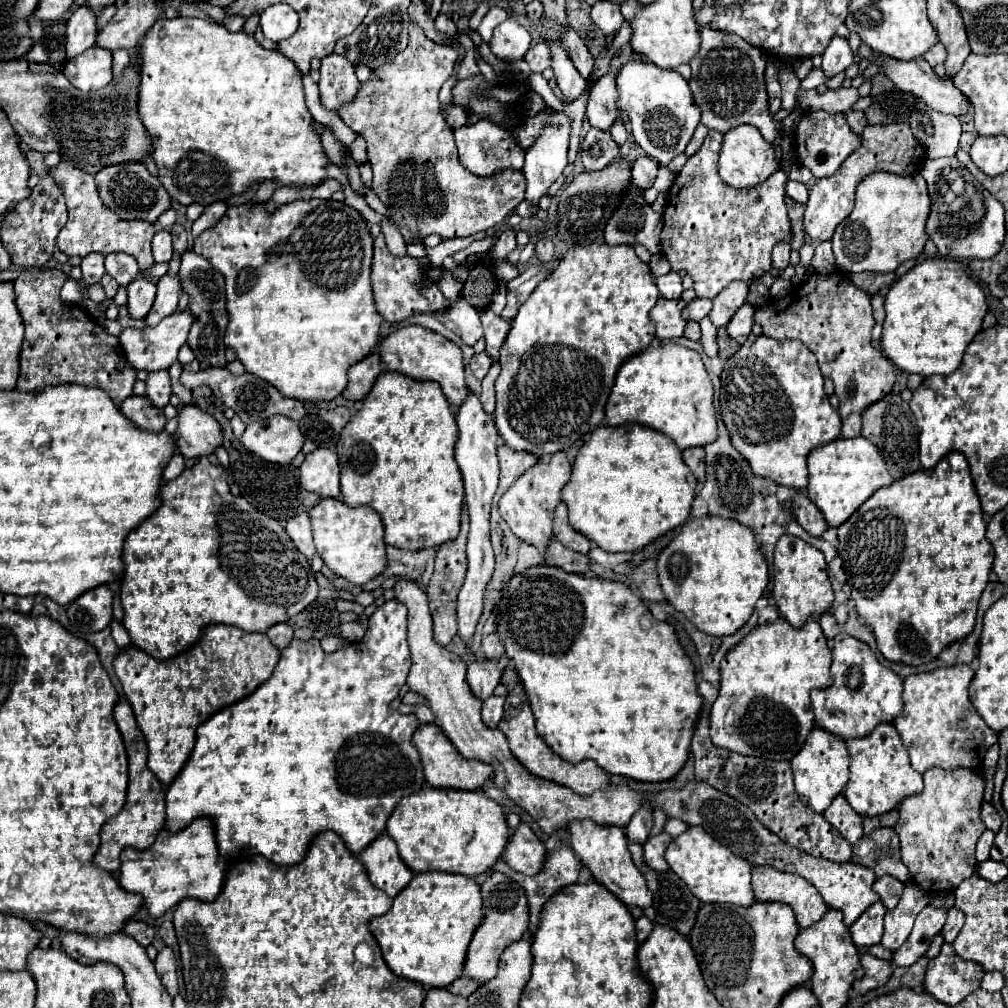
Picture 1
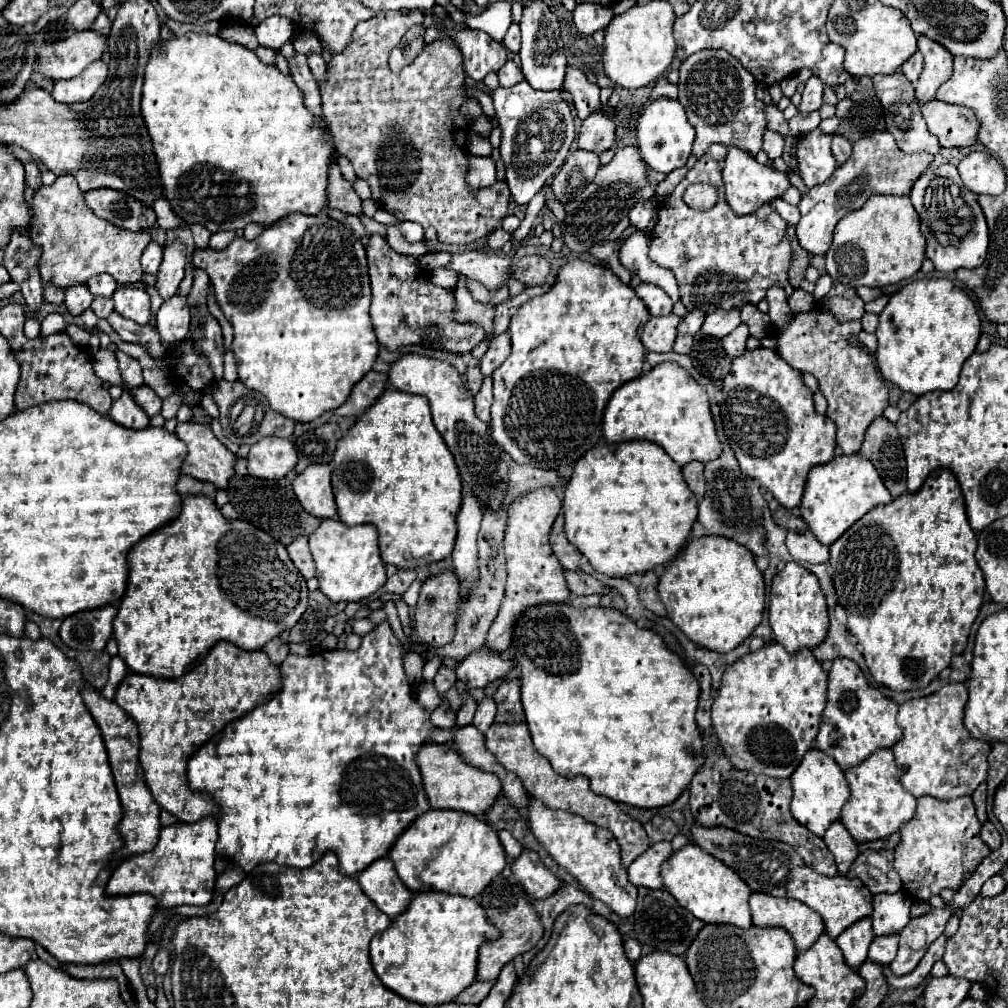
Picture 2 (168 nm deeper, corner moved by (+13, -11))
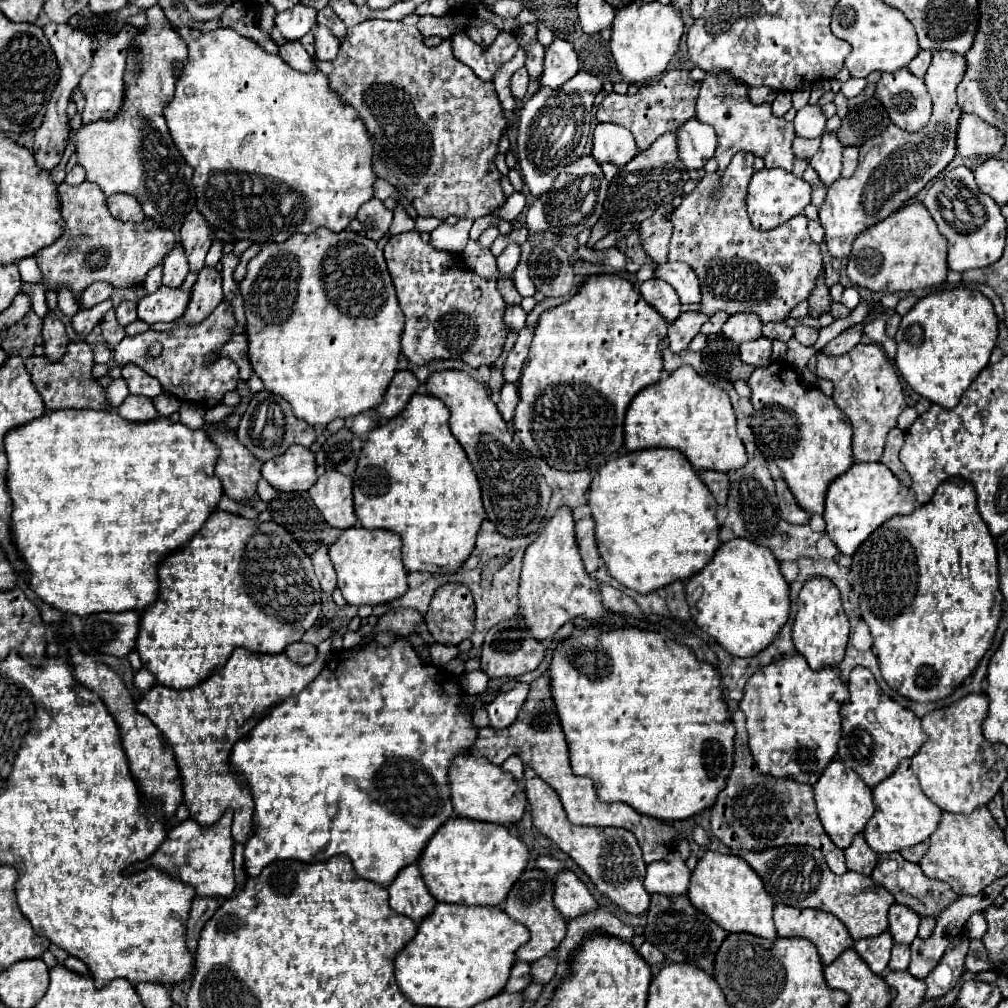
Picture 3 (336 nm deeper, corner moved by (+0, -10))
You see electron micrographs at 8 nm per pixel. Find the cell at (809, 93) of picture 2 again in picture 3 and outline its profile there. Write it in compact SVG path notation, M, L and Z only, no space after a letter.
M805 105L803 109L797 111L795 117L795 135L797 137L805 137L805 139L813 139L823 135L825 131L825 115L821 113L819 105Z

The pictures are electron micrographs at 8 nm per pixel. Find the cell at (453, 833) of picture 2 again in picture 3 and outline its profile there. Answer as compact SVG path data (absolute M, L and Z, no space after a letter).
M451 817L431 837L417 865L429 893L441 903L499 907L529 861L527 845L507 827Z

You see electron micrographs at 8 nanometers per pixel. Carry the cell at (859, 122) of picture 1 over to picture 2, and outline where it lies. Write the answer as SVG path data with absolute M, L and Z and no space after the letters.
M838 134L832 136L832 152L834 152L838 164L844 164L848 160L850 150L852 150L852 142L850 140L846 140L844 136L838 136Z

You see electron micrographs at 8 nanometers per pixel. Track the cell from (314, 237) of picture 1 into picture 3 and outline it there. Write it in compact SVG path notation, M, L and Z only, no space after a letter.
M317 229L309 235L303 235L303 233L293 235L285 243L267 243L267 245L261 247L261 253L249 261L247 277L239 283L239 289L241 289L243 299L245 299L251 367L259 375L259 379L263 381L267 391L271 391L275 395L281 395L285 401L291 403L293 413L299 419L307 421L309 425L327 425L337 417L341 417L341 419L355 417L359 413L375 409L379 405L379 399L383 399L383 391L387 391L387 383L391 383L395 371L399 369L397 361L399 361L399 355L401 355L401 333L403 333L405 315L399 307L395 287L393 287L393 281L389 277L389 271L387 271L387 265L385 265L385 259L383 259L383 251L377 249L375 241L367 239L365 235L353 233L349 229L345 229L341 233Z

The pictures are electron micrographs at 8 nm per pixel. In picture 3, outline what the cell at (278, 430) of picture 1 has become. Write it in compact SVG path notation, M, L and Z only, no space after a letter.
M293 445L285 455L265 461L261 473L277 491L309 491L317 481L315 467L315 455L303 445Z

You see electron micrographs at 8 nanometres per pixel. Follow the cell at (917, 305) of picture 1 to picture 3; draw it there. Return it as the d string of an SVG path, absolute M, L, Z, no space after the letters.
M961 287L937 291L903 315L895 341L895 365L909 387L931 403L953 409L963 391L989 363L997 343L997 315L993 303L979 291Z

